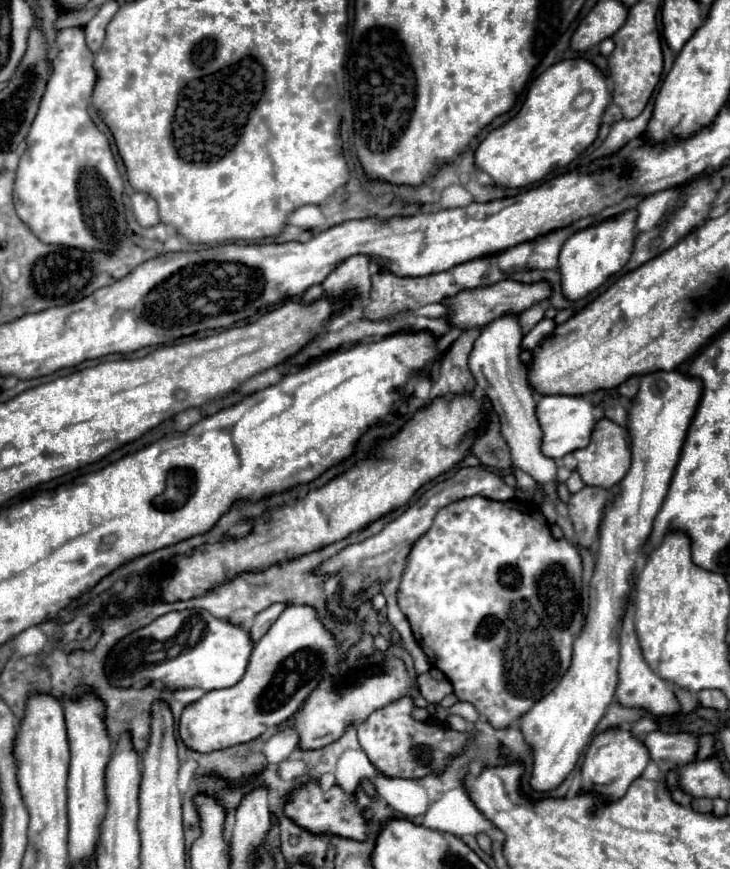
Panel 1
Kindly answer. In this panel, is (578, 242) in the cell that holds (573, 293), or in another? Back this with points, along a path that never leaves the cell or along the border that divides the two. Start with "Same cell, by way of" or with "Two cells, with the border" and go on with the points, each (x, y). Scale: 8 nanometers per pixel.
Same cell, by way of (578, 274), (584, 257)

